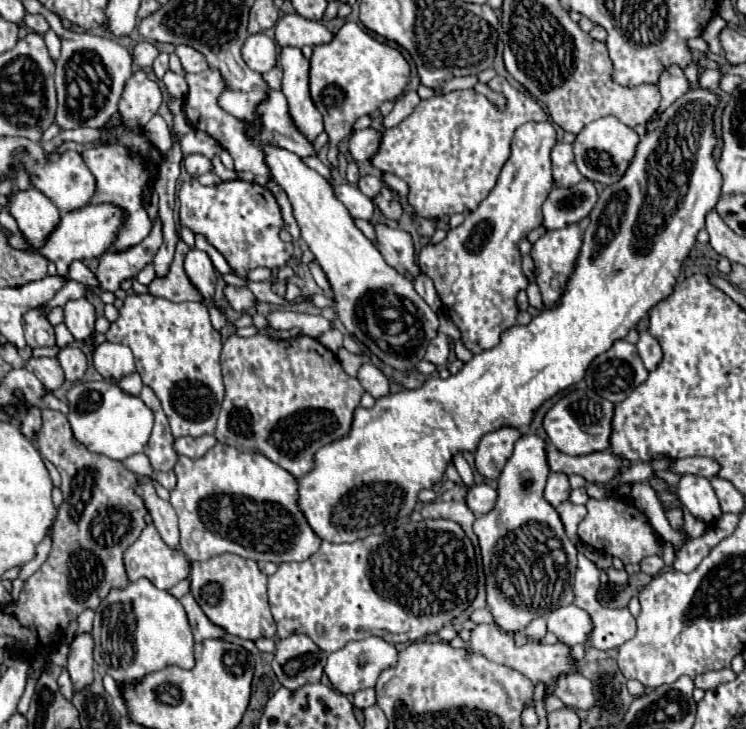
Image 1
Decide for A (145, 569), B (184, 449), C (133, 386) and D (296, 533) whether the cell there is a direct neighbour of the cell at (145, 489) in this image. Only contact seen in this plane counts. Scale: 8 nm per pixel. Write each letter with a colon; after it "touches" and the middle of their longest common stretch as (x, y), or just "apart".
A: touches (162, 539)
B: apart
C: apart
D: touches (177, 523)

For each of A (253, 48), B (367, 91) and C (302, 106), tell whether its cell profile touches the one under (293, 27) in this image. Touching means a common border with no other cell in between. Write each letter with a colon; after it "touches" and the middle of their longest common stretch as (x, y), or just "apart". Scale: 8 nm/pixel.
A: touches (275, 41)
B: touches (325, 43)
C: touches (290, 46)

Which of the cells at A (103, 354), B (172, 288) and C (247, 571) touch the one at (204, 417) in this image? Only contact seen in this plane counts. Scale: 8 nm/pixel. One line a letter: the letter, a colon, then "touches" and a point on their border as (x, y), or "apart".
A: touches (128, 347)
B: touches (173, 300)
C: apart

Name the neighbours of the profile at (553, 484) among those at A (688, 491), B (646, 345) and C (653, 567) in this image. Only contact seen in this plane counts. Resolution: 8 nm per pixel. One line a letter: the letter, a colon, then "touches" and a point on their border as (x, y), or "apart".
A: apart
B: apart
C: apart

